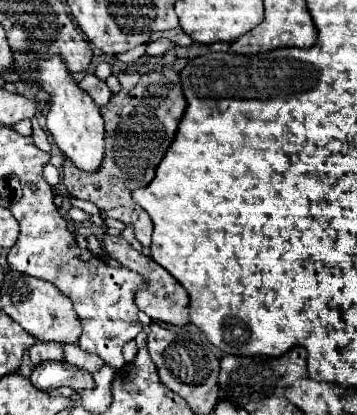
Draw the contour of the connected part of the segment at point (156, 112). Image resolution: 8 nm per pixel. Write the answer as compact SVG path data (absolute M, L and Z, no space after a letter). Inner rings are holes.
M151 68L149 74L137 74L129 70L119 72L117 78L123 90L113 94L111 100L105 106L101 106L101 110L105 110L107 124L105 158L101 162L101 168L95 172L83 172L77 166L73 166L71 160L65 160L63 184L71 196L97 204L107 218L121 220L125 226L133 228L135 238L143 246L149 246L153 224L145 210L133 202L131 192L135 188L147 186L153 180L155 168L161 162L165 150L169 148L187 104L181 94L179 72L173 68Z

